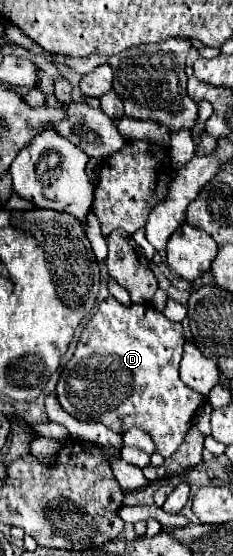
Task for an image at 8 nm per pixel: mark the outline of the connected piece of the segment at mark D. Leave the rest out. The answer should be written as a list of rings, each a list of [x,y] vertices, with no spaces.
[[[107,297],[105,301],[99,303],[95,315],[91,317],[91,321],[89,321],[89,323],[85,325],[85,329],[81,331],[77,349],[75,349],[73,357],[67,361],[65,369],[61,371],[61,377],[59,377],[59,383],[57,383],[57,399],[59,399],[61,407],[63,407],[71,417],[75,417],[75,419],[79,419],[79,421],[103,423],[103,425],[107,425],[107,427],[109,427],[111,431],[115,431],[115,433],[125,433],[125,431],[131,429],[131,427],[141,427],[141,429],[145,429],[149,435],[153,435],[153,441],[155,441],[155,445],[157,445],[157,451],[159,451],[163,457],[169,457],[169,455],[181,445],[185,433],[189,431],[189,427],[191,427],[191,423],[193,423],[195,409],[199,409],[201,403],[205,401],[205,399],[193,399],[195,393],[193,393],[187,385],[183,385],[183,381],[179,379],[179,361],[181,361],[181,353],[183,353],[183,343],[185,343],[185,337],[183,337],[183,327],[181,327],[181,323],[169,321],[169,319],[163,317],[155,307],[151,307],[151,305],[139,305],[139,303],[131,303],[129,307],[125,307],[125,305],[121,305],[115,297]]]

